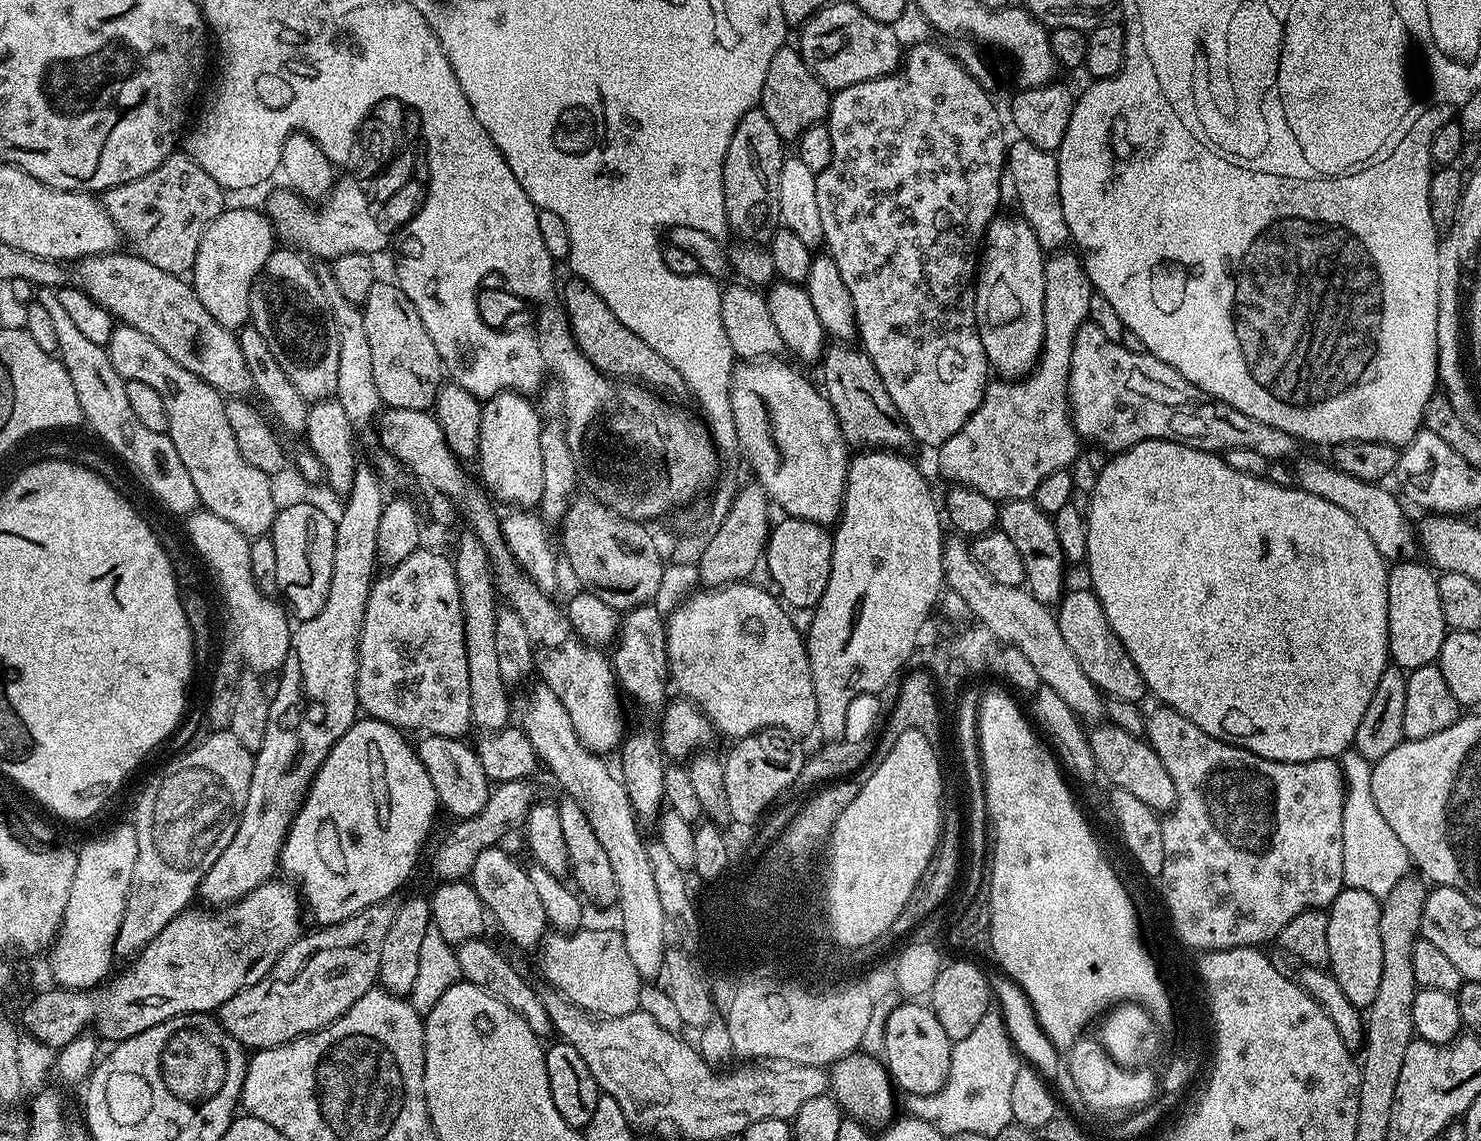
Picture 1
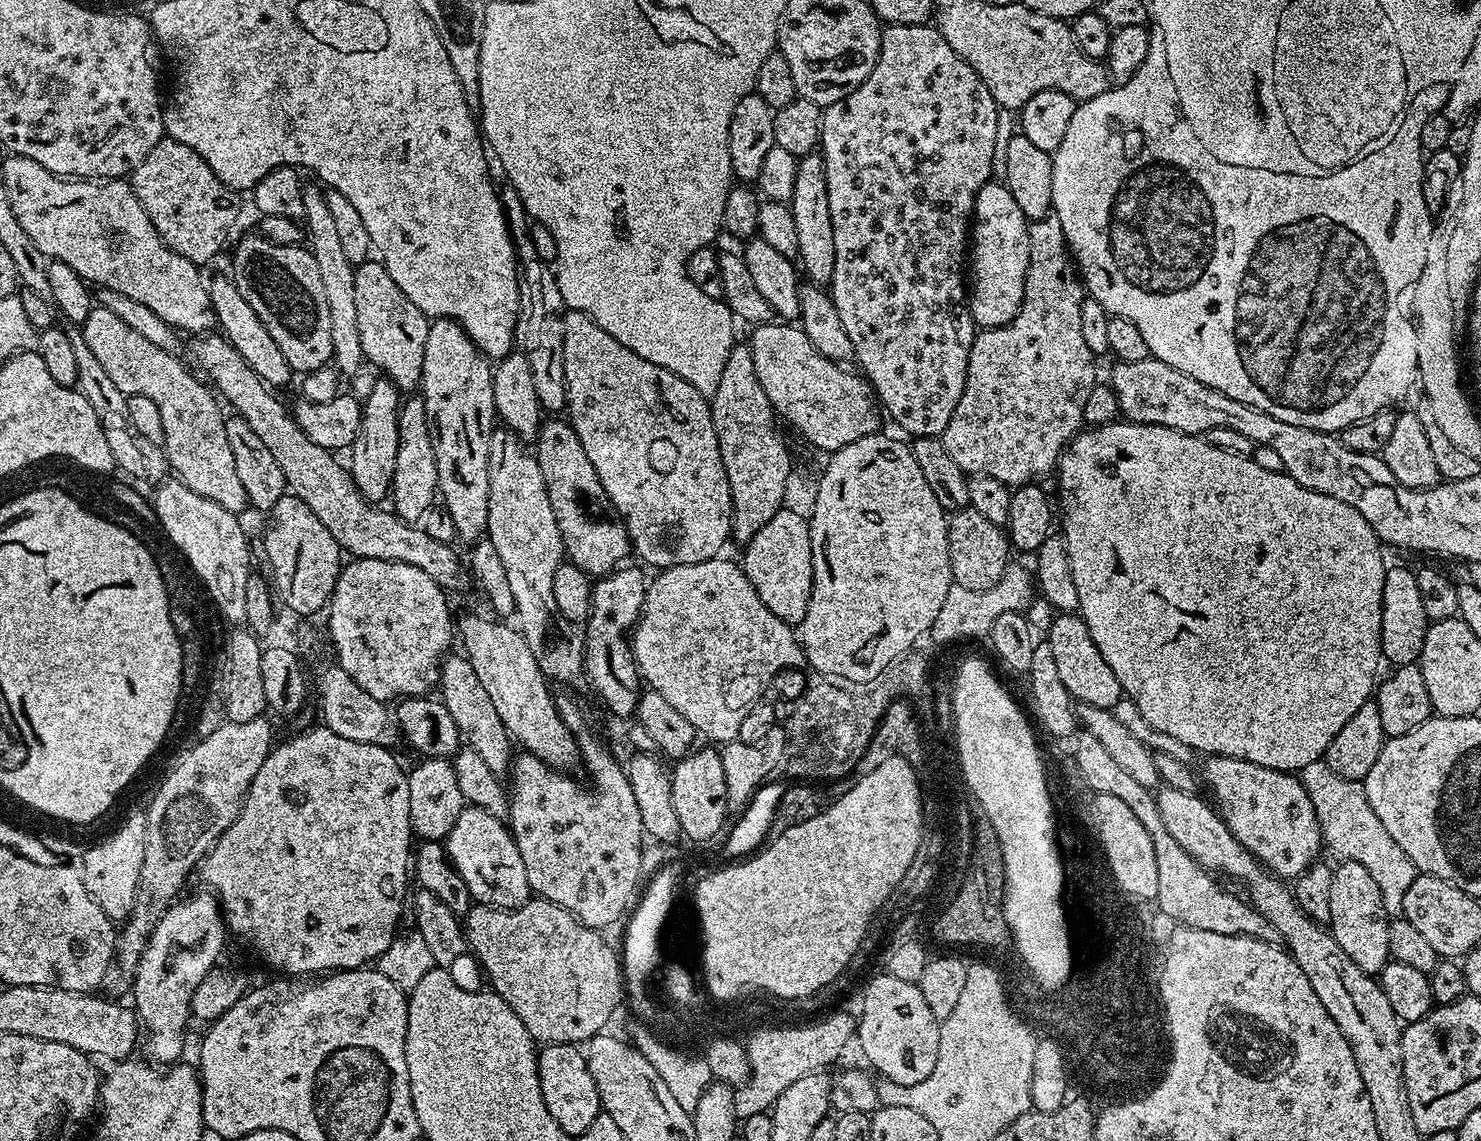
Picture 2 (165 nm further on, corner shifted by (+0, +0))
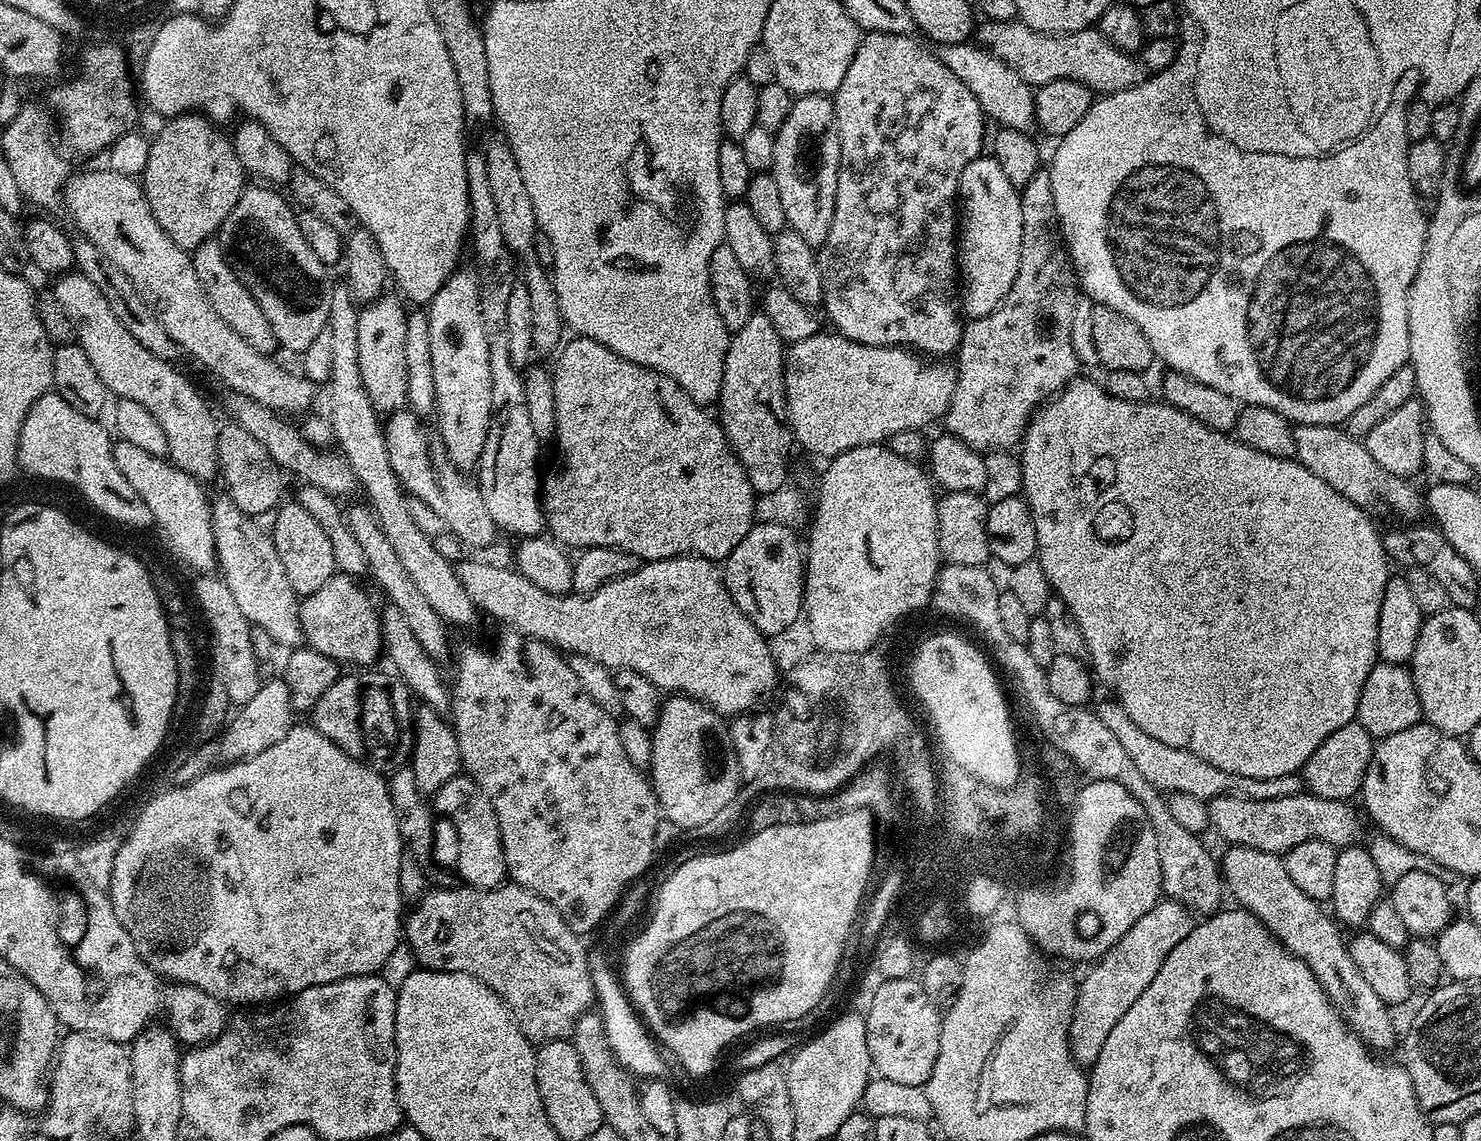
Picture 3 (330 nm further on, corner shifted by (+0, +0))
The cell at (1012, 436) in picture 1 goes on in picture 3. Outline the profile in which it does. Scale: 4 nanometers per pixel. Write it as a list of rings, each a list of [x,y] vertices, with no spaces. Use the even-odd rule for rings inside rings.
[[[1041,170],[1036,172],[1034,178],[1030,182],[1026,182],[1026,186],[1020,189],[1020,201],[1022,202],[1022,254],[1020,255],[1018,266],[1014,269],[1013,276],[1016,277],[1013,278],[1012,285],[1009,286],[1008,293],[1004,296],[1004,301],[993,312],[988,312],[985,316],[978,317],[977,320],[969,319],[965,323],[964,333],[960,339],[960,347],[954,356],[956,363],[956,389],[952,395],[950,406],[942,417],[942,424],[948,427],[945,429],[951,435],[958,437],[963,444],[975,448],[981,454],[987,454],[993,449],[1015,449],[1023,441],[1028,423],[1031,422],[1032,415],[1038,411],[1040,405],[1063,392],[1073,380],[1077,379],[1079,372],[1076,371],[1081,371],[1082,368],[1078,354],[1074,354],[1074,346],[1070,346],[1070,322],[1074,322],[1078,281],[1076,271],[1072,265],[1072,259],[1068,256],[1068,247],[1064,245],[1064,235],[1060,232],[1060,220],[1056,216],[1051,171]]]

